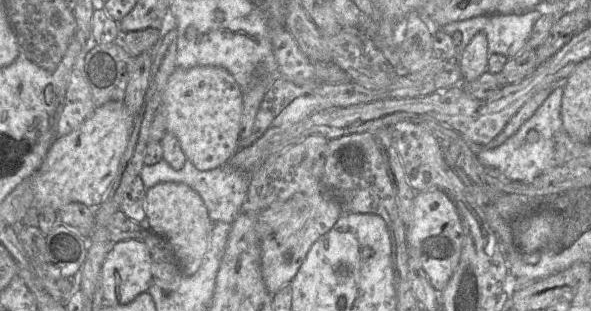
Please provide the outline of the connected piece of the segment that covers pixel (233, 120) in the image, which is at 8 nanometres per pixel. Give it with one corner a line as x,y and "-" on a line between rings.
219,66
176,67
167,82
163,105
166,129
173,133
188,161
200,171
227,164
239,142
243,93
233,75

